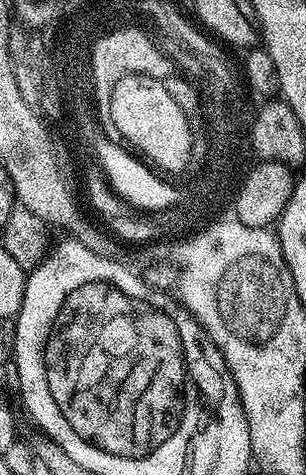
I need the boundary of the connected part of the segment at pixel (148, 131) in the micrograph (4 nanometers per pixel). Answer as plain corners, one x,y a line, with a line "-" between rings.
126,75
124,79
117,81
112,95
109,123
111,127
115,126
119,130
118,138
128,148
134,149
160,172
179,172
189,164
191,126
185,113
181,113
181,105
177,105
177,101
169,97
169,89
165,89
163,80
144,75

